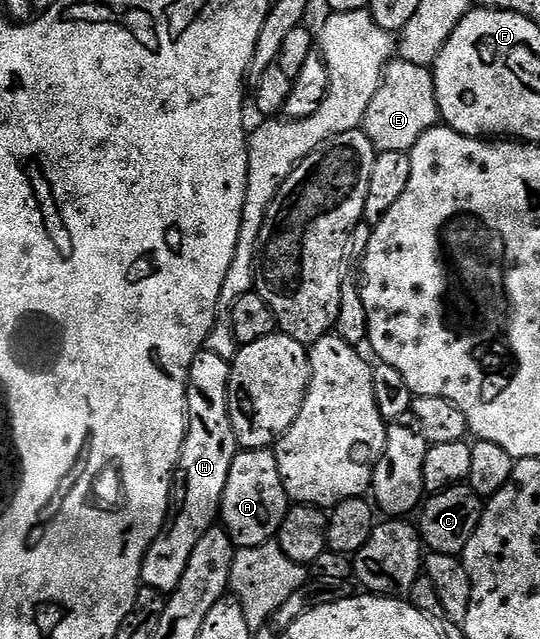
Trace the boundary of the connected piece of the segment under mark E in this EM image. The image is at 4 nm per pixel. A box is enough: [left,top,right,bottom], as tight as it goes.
[364,58,439,152]

